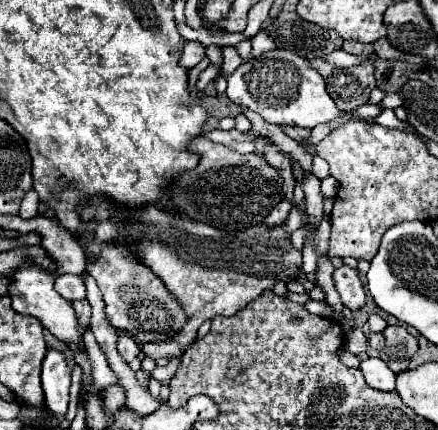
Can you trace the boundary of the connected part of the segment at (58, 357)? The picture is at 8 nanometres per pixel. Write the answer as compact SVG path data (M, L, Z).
M49 348L43 360L41 386L45 392L47 410L51 414L65 414L69 404L69 386L71 386L71 368L63 352Z

